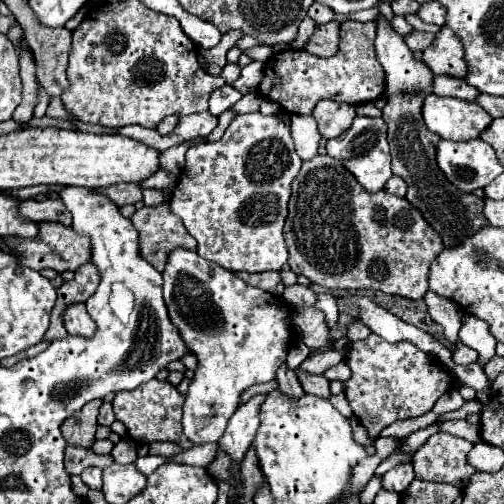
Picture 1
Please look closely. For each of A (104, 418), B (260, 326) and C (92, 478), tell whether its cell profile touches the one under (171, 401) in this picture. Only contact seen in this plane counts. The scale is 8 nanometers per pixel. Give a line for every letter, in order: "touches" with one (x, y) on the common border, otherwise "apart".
A: touches (113, 411)
B: touches (182, 424)
C: apart

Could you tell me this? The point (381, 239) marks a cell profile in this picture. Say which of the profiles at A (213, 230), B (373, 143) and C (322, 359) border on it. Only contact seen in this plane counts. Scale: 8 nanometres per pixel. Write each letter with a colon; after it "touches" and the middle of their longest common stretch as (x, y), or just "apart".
A: touches (287, 213)
B: touches (353, 175)
C: apart

